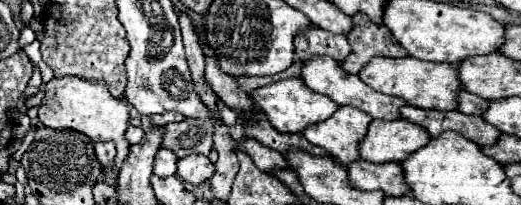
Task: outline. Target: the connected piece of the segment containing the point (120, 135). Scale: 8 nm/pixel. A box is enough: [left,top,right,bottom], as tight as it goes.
[38,76,130,186]

